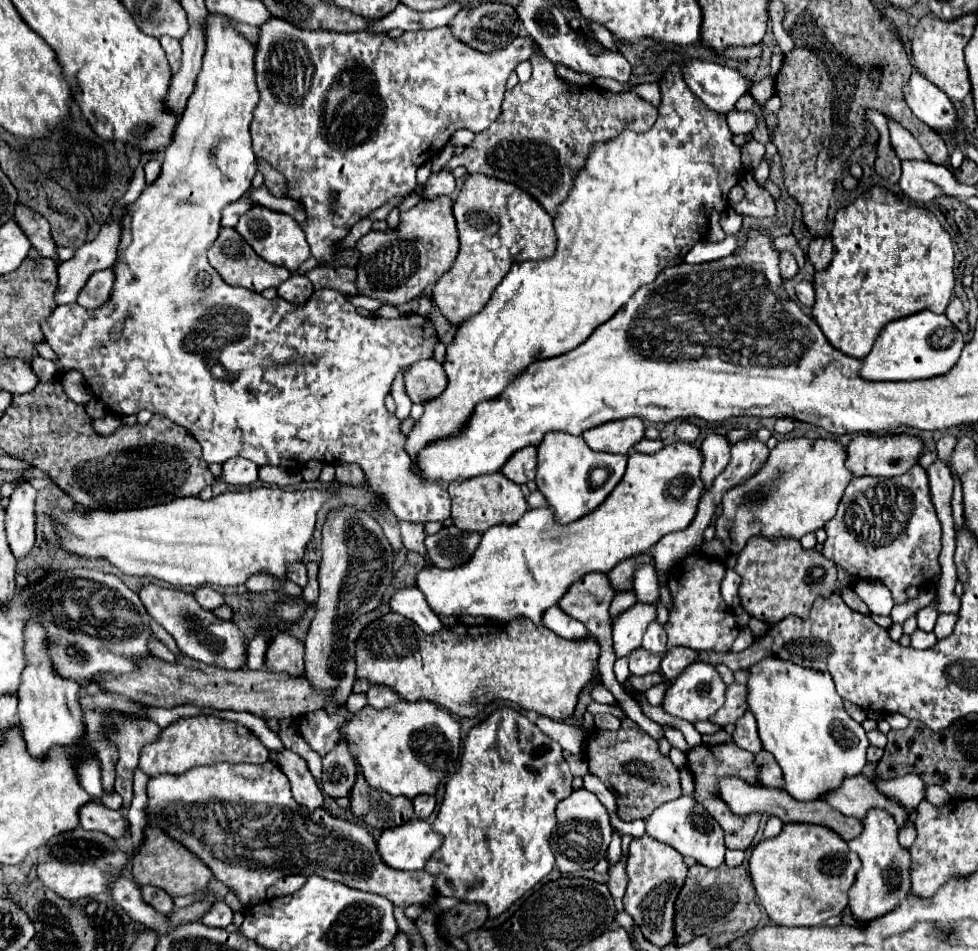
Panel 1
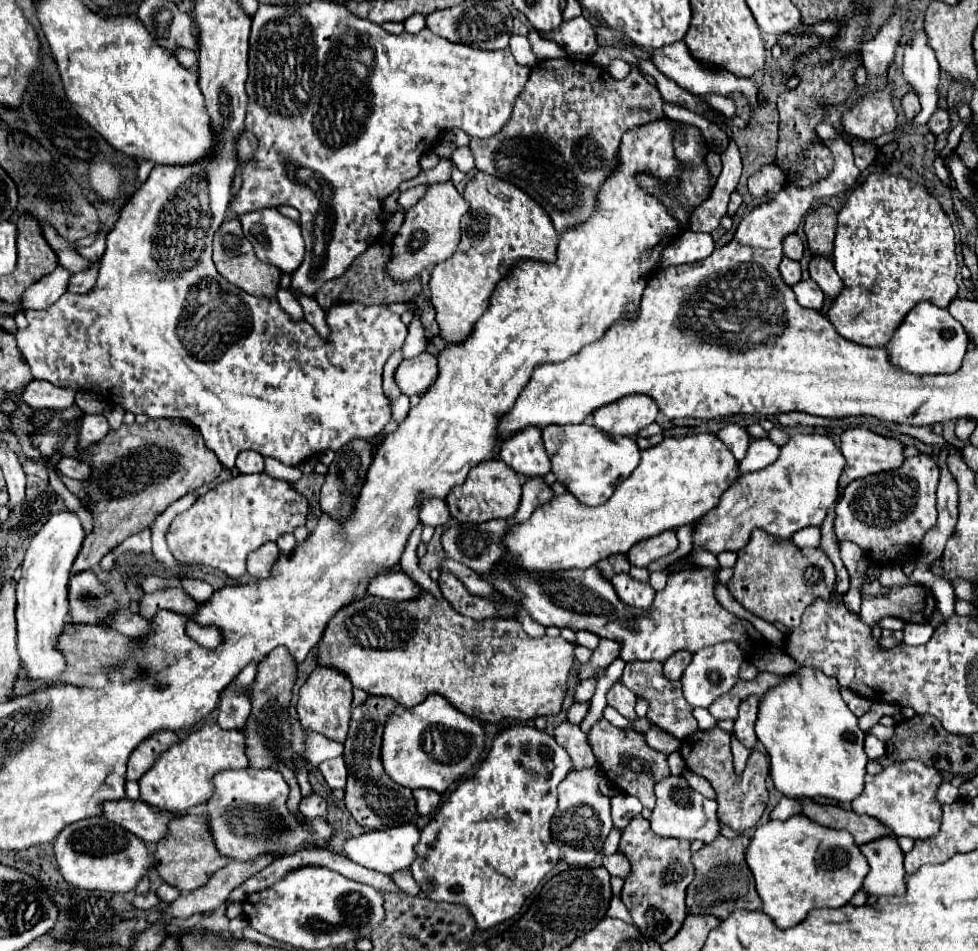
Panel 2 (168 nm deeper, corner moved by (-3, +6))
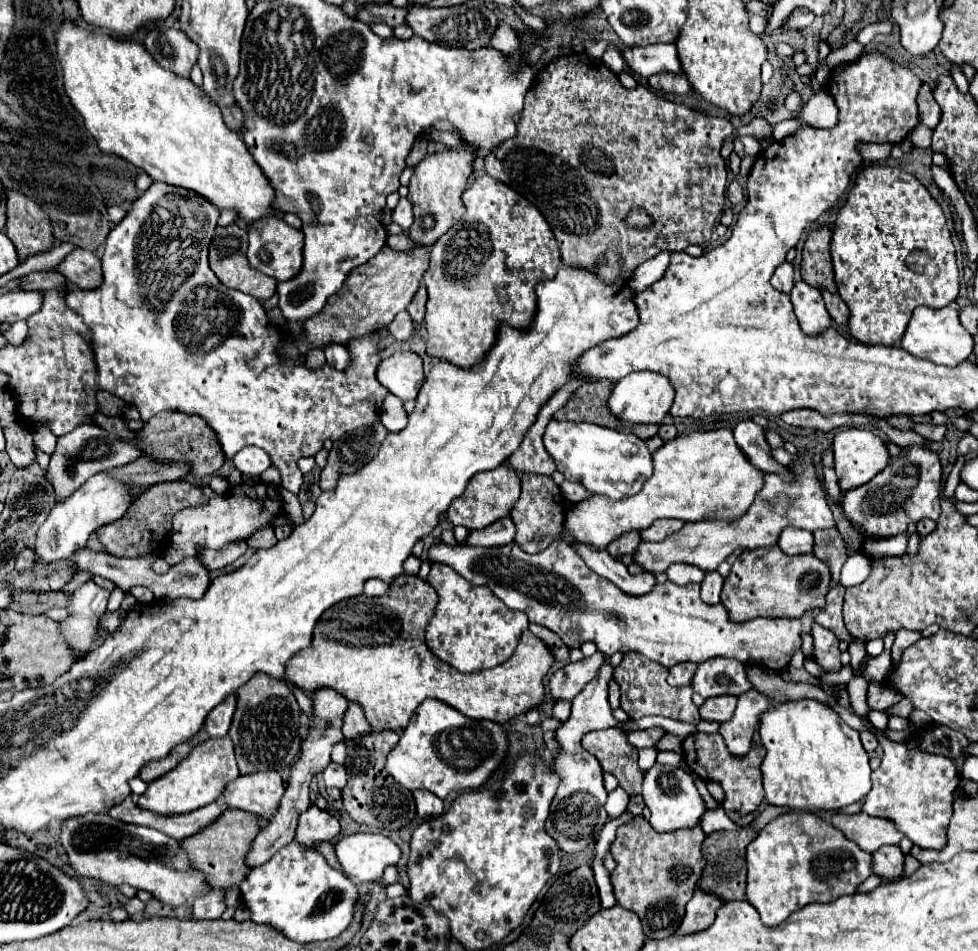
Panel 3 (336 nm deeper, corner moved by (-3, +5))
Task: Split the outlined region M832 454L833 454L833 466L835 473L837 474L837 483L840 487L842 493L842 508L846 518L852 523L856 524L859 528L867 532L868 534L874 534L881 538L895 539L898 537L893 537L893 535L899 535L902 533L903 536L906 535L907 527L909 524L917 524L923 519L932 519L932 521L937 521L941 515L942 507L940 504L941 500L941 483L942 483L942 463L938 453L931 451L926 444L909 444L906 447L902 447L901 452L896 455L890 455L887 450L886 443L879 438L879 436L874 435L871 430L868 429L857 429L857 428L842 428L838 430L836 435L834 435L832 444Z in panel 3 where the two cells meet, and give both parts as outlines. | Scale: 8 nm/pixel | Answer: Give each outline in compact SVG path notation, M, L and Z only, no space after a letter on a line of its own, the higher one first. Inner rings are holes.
M842 428L836 432L832 444L832 454L837 483L842 494L871 481L875 475L883 471L891 456L886 443L879 436L874 435L871 430L857 428Z
M909 444L901 452L891 455L883 471L871 481L842 494L841 502L846 518L868 534L895 539L906 535L909 524L923 519L937 521L941 515L942 465L940 457L926 444Z

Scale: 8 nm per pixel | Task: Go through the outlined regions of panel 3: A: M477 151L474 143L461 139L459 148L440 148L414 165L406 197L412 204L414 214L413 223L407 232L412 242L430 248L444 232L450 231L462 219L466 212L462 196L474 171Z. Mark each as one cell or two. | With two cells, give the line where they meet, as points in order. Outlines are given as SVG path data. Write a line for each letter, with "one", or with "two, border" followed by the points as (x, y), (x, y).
A: one

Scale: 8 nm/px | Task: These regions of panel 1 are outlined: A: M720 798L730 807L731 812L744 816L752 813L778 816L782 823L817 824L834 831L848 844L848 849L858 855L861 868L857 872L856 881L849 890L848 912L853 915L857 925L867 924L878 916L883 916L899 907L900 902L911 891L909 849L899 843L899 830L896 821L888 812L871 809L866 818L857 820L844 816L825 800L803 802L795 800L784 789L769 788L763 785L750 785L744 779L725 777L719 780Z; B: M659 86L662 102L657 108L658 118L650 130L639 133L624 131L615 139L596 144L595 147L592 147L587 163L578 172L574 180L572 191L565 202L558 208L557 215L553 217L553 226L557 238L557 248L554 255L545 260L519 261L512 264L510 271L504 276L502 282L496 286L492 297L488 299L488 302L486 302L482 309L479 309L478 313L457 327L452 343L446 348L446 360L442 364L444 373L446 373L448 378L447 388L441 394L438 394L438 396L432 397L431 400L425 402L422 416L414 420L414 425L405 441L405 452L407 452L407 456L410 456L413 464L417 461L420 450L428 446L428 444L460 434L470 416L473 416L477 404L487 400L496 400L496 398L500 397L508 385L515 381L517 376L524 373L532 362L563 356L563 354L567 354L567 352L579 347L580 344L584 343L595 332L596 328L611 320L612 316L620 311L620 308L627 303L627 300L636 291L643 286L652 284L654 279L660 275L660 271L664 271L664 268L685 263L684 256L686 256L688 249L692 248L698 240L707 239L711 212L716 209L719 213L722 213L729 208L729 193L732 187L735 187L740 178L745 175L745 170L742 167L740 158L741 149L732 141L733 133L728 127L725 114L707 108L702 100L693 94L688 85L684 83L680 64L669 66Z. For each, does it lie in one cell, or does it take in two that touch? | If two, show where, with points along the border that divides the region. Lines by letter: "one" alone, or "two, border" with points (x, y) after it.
A: two, border (863, 821), (862, 830), (847, 843)
B: one

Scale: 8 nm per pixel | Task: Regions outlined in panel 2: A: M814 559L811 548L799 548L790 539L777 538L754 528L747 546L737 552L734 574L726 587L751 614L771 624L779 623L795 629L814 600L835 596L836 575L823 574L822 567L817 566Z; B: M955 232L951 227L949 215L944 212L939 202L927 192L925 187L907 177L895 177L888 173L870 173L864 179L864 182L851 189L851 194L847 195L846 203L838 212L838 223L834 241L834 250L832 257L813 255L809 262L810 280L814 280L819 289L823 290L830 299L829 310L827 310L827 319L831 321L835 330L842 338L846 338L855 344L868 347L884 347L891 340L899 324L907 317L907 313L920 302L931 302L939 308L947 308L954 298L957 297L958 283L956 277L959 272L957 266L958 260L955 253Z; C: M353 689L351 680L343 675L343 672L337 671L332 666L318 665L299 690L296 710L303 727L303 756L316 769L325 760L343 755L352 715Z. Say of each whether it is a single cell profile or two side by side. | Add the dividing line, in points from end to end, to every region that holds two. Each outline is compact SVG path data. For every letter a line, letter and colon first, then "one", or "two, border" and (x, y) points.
A: one
B: two, border (832, 257), (832, 264), (842, 282), (842, 287), (830, 299)
C: two, border (303, 729), (310, 729), (313, 732), (321, 733), (331, 740), (343, 743)

